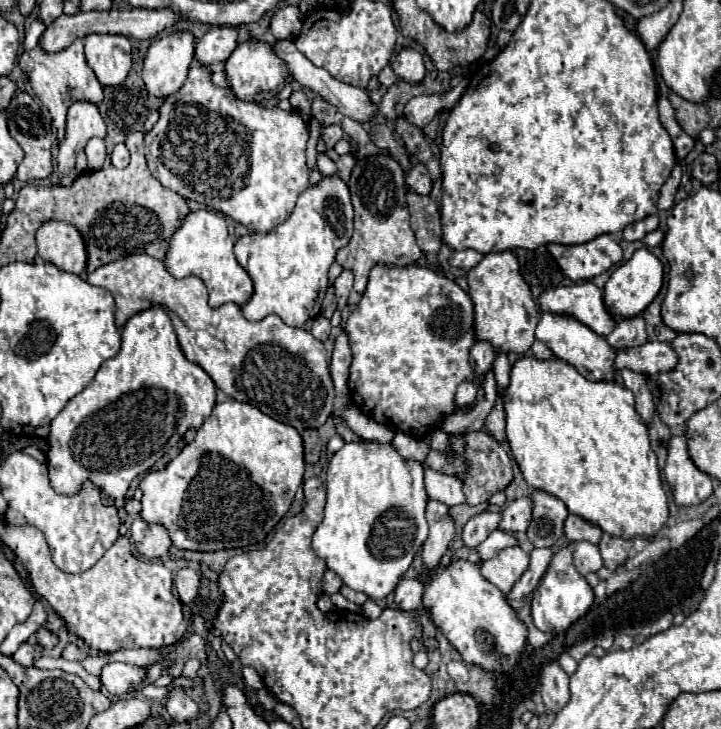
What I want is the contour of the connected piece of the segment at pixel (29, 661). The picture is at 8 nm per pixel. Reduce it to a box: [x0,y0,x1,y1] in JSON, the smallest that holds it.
[12,642,34,668]

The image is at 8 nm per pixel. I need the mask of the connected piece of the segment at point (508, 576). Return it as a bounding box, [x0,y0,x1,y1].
[480,546,530,594]

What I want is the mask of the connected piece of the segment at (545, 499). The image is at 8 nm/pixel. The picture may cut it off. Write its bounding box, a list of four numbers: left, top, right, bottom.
[526,490,568,548]

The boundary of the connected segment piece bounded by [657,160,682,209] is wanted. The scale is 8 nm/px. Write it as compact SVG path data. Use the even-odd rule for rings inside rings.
M676 160L674 170L670 172L668 180L664 182L664 186L662 186L662 190L659 192L658 209L671 209L673 207L674 194L676 194L676 188L680 184L680 176L682 176L682 166L680 166L680 160Z

